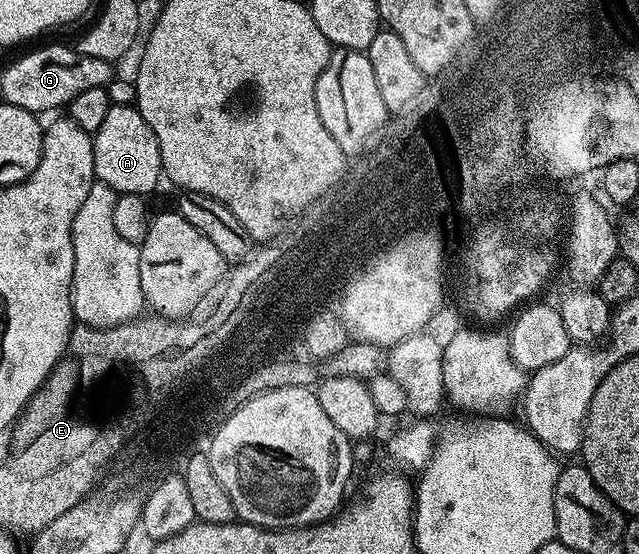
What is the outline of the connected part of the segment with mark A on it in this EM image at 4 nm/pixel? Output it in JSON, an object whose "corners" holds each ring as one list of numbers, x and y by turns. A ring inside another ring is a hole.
{"corners":[[113,104,109,108,109,116,105,116,101,128,97,128,93,135,93,164,96,179,104,182,116,195,150,195,150,190,158,184,159,178,161,182,164,177,157,136,153,136,153,128,145,124,145,116,141,116,139,109,131,104]]}

